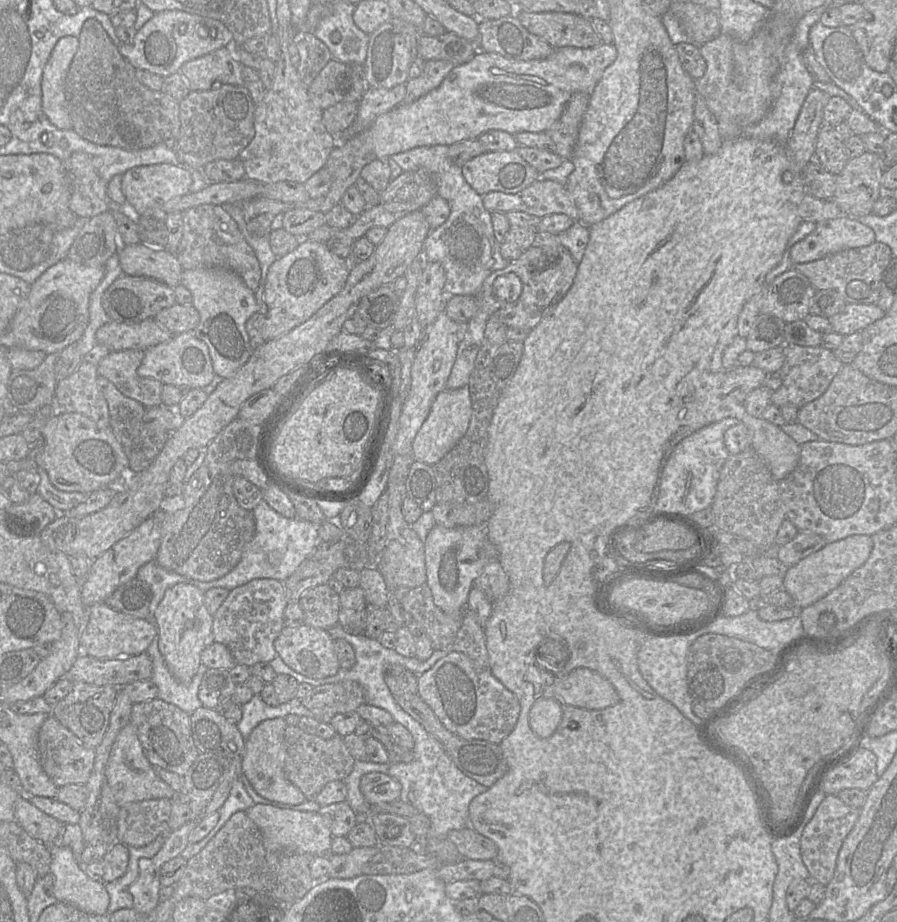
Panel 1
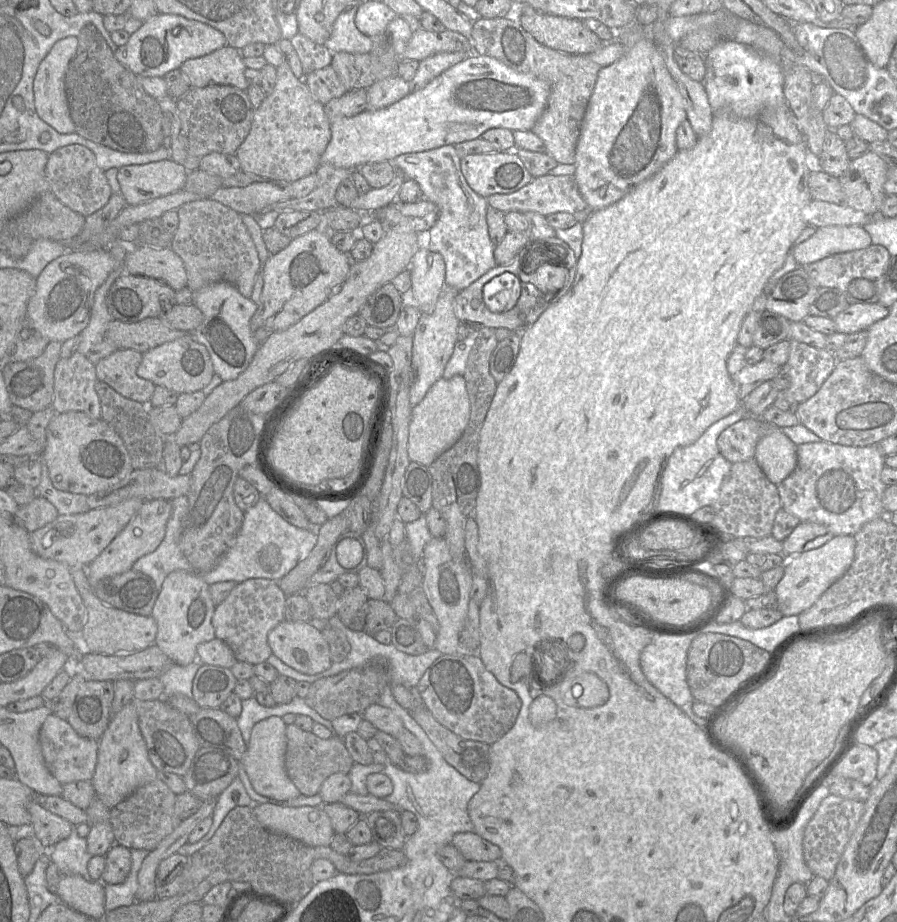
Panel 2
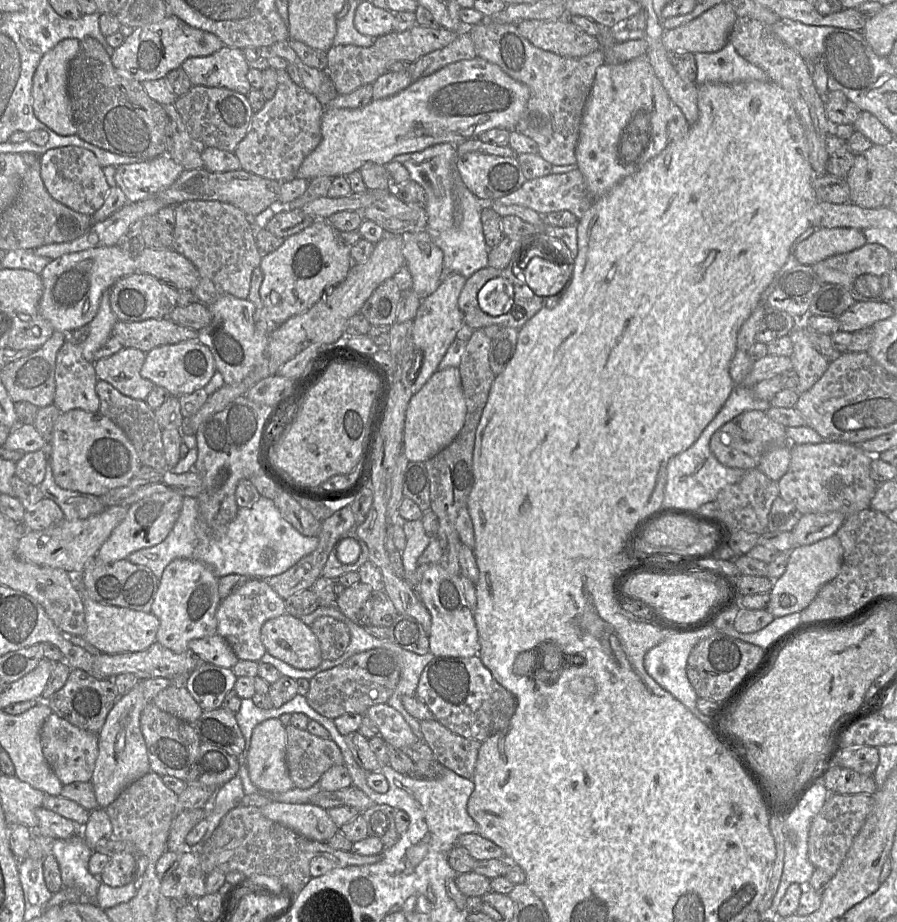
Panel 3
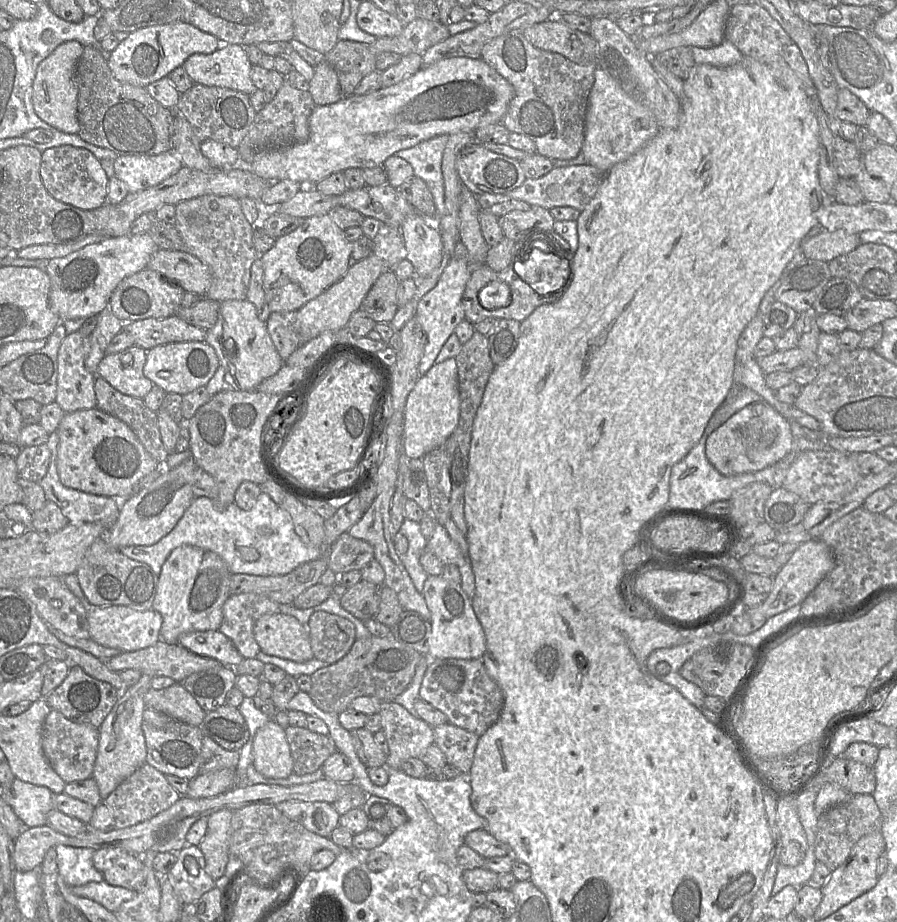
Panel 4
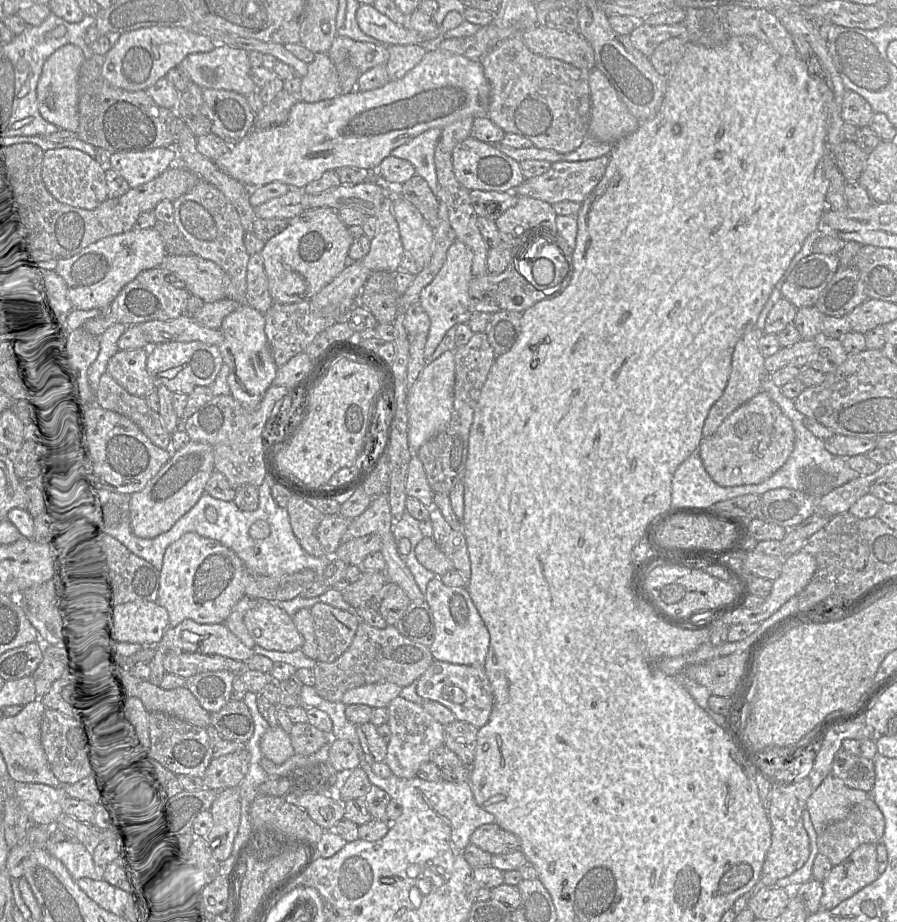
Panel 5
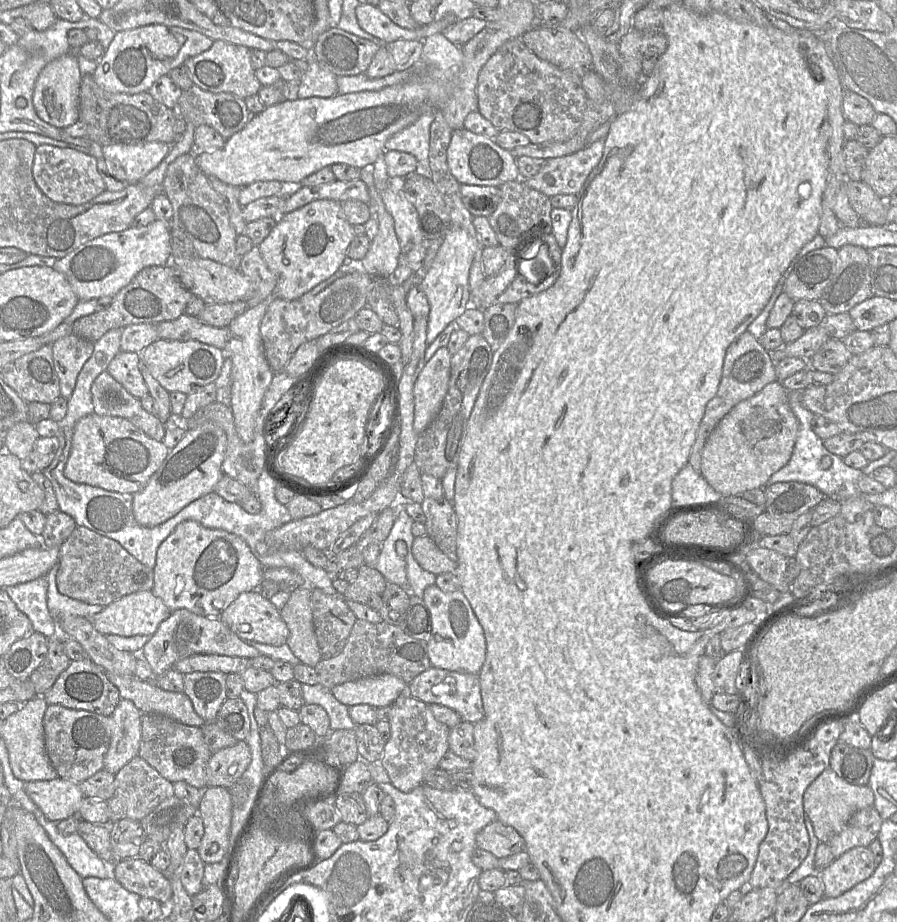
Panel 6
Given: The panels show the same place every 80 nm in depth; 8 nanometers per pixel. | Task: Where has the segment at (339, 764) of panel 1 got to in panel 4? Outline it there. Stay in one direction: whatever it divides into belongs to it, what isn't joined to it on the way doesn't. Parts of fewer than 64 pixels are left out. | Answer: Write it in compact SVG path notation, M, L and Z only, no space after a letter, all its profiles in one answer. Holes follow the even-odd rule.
M290 725L285 731L293 758L293 773L297 775L315 772L329 756L338 751L330 735L324 736L308 728Z

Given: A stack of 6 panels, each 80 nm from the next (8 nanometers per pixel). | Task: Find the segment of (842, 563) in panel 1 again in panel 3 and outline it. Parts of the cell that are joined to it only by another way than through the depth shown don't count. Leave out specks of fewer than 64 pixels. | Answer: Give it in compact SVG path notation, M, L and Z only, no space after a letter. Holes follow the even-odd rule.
M834 534L810 545L795 547L791 553L784 574L774 582L766 610L774 618L801 612L815 599L820 589L832 581L843 563L843 548Z

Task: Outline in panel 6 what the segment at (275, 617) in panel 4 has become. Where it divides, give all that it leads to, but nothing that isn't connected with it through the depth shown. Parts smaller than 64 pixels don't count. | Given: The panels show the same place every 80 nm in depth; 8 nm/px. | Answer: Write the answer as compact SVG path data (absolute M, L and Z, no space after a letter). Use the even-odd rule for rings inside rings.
M259 590L241 593L219 619L244 641L280 646L289 636L280 610Z

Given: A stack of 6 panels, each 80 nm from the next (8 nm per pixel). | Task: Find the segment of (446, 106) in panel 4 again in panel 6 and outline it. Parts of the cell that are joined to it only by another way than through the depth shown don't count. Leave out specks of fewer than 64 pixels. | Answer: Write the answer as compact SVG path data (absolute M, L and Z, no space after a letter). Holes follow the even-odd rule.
M442 33L431 35L422 43L421 57L411 66L416 71L406 82L378 91L337 94L329 98L283 100L252 115L245 127L228 138L221 149L211 152L194 151L196 164L207 177L216 177L239 188L257 181L279 181L290 188L299 188L304 178L324 167L347 164L362 169L373 164L379 155L387 152L385 144L389 138L412 125L423 113L443 109L457 84L463 61L460 46L451 43Z

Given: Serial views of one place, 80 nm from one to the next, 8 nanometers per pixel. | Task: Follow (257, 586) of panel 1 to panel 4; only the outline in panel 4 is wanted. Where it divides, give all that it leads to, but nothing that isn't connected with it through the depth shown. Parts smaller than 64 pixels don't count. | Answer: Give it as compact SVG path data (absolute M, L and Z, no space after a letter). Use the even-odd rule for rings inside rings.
M255 593L230 595L222 609L219 631L231 640L244 659L256 658L260 647L253 635L255 621L264 614L279 612L279 604Z

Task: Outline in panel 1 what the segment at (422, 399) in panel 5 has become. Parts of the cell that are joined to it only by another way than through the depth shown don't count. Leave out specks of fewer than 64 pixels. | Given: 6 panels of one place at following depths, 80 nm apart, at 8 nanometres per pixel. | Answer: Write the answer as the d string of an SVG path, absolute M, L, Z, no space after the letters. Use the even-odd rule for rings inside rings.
M468 386L441 391L434 399L425 421L413 440L414 459L429 466L438 463L467 432L471 413L471 397Z

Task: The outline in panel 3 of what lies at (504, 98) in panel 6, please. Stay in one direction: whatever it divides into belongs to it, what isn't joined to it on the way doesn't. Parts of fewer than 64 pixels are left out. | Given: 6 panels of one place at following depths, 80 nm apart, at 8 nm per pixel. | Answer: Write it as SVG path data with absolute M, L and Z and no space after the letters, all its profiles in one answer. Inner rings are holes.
M481 21L470 30L476 55L487 62L499 66L514 80L528 86L530 96L515 130L531 139L538 145L538 154L552 165L576 164L575 154L579 138L583 110L594 82L596 69L605 63L605 54L597 49L583 57L564 57L534 46L518 30L517 24L498 24L492 21Z

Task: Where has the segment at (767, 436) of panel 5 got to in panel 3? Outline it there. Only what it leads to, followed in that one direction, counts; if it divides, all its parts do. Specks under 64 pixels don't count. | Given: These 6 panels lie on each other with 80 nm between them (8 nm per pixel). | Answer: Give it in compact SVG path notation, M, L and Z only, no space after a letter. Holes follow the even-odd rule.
M761 410L746 411L720 427L710 439L710 450L718 461L730 468L756 468L763 453L771 448L789 446L784 425L772 420Z

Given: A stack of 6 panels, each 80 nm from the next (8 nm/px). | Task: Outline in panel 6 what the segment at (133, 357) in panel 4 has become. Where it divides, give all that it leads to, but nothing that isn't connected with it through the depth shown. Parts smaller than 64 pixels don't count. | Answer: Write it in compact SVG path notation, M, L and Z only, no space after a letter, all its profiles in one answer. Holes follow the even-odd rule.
M120 351L109 363L107 371L135 398L149 394L141 374L141 353Z

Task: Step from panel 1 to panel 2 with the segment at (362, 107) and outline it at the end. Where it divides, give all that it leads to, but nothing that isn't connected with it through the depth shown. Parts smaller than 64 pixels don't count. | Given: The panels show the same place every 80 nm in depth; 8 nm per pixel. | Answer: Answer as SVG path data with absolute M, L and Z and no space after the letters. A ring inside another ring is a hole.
M399 75L378 80L366 91L368 110L386 108L410 93L409 82Z

